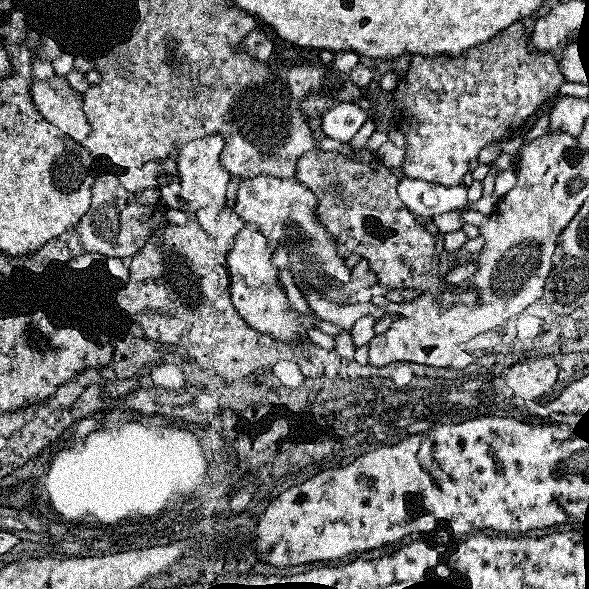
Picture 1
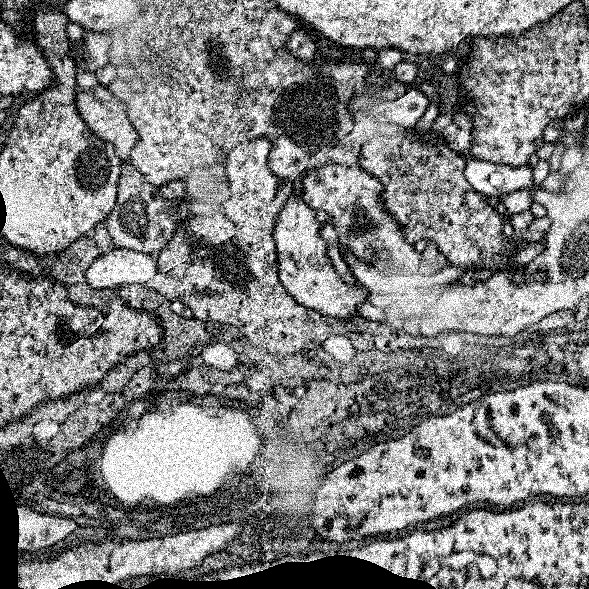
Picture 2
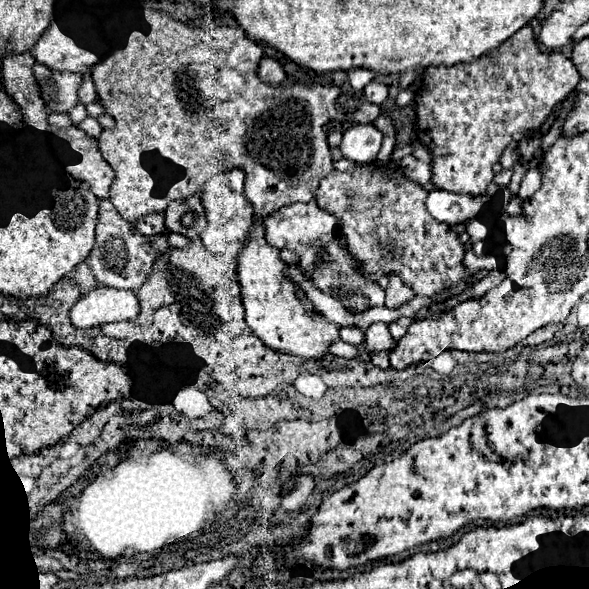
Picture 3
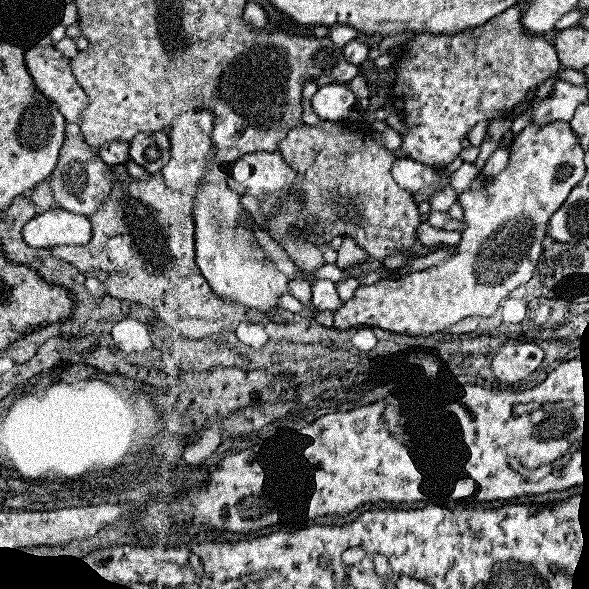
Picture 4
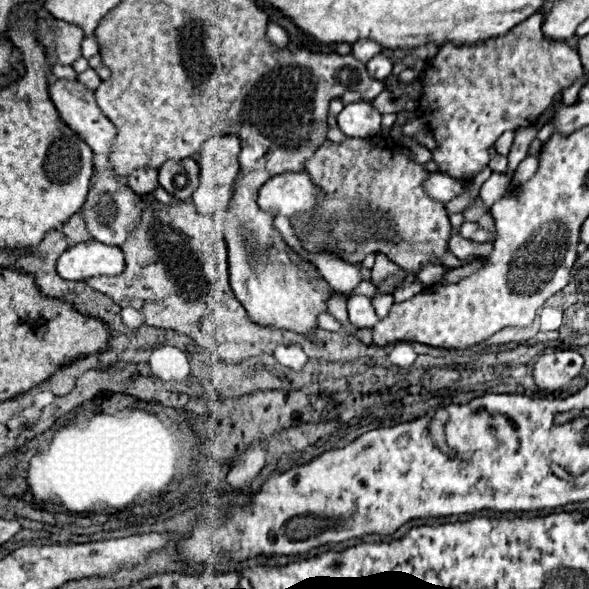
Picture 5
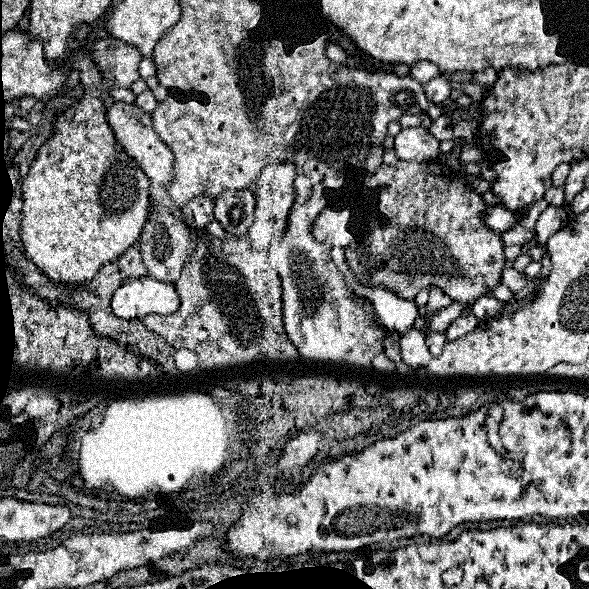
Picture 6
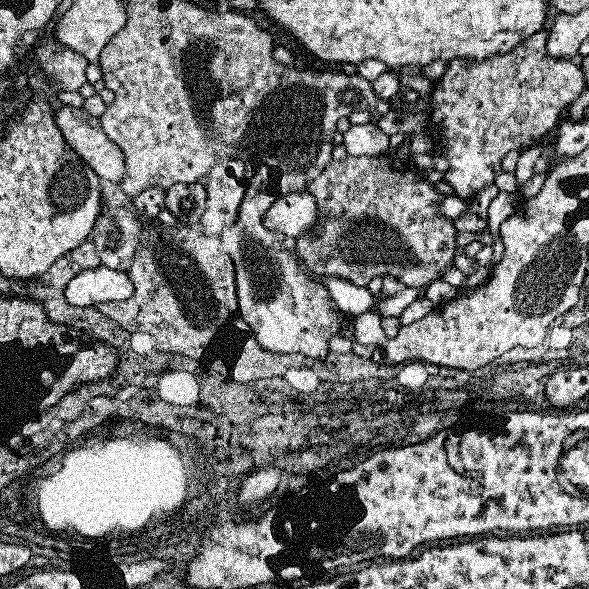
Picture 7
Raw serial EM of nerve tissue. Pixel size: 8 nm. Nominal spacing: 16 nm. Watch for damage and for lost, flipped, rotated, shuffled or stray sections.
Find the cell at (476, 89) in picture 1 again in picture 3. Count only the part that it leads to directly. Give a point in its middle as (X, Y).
(468, 113)

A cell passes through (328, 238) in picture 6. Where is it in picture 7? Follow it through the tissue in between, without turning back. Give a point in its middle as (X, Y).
(294, 212)

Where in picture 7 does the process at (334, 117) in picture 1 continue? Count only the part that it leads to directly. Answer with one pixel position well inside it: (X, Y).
(360, 140)

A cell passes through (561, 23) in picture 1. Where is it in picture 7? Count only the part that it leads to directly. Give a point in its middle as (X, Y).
(570, 31)

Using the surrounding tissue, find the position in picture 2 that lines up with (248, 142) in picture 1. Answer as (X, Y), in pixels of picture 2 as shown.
(295, 143)

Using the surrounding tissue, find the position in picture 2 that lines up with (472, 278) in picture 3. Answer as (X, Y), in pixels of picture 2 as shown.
(508, 250)

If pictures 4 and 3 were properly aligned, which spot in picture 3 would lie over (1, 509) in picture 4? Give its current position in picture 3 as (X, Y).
(106, 580)

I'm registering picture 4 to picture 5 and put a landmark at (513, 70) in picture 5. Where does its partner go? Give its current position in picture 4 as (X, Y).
(490, 61)

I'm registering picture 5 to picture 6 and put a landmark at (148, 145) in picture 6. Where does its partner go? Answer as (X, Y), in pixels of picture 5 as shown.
(91, 120)

